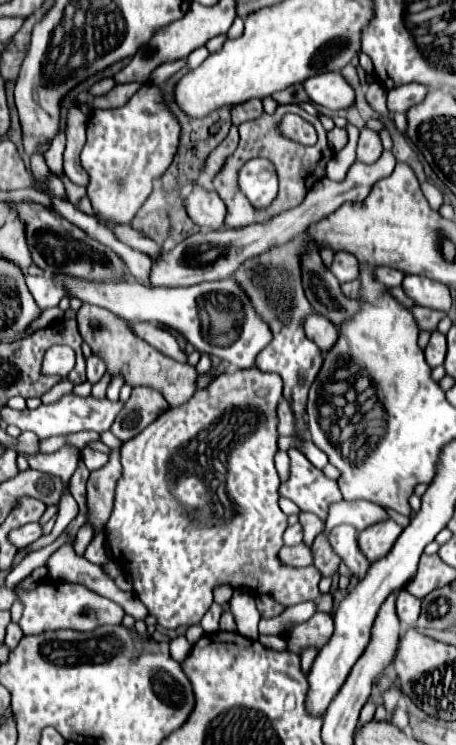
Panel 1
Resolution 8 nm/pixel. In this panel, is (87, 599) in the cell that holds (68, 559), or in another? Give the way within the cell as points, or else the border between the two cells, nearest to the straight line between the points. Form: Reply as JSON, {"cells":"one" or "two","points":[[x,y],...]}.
{"cells":"two","points":[[50,578],[87,586],[96,594],[100,594],[100,596],[109,598],[112,602],[119,604],[124,609],[125,614]]}

